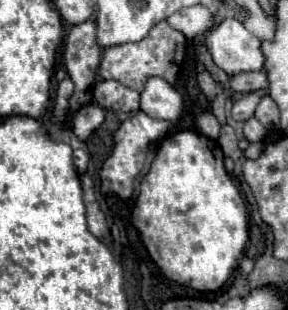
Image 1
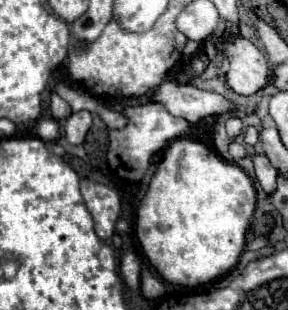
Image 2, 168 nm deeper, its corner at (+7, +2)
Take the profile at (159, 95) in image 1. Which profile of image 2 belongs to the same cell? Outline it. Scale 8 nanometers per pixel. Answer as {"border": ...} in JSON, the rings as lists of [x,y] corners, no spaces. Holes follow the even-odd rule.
{"border":[[[174,81],[162,83],[154,93],[154,101],[160,101],[172,115],[184,117],[192,123],[198,123],[208,115],[236,111],[236,103],[224,95],[202,91],[192,85],[180,85]]]}

